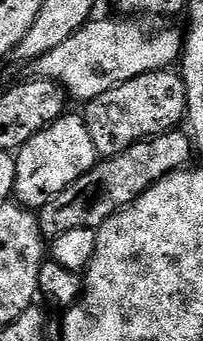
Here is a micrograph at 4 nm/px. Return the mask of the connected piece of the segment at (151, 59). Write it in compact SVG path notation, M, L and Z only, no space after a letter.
M115 16L116 18L100 18L89 20L84 27L76 30L62 44L35 59L34 67L41 79L55 82L64 88L69 99L77 98L80 104L93 102L102 92L110 92L114 87L143 74L153 74L155 70L166 70L175 67L182 57L182 34L176 30L151 30L143 26L143 21L132 16Z

